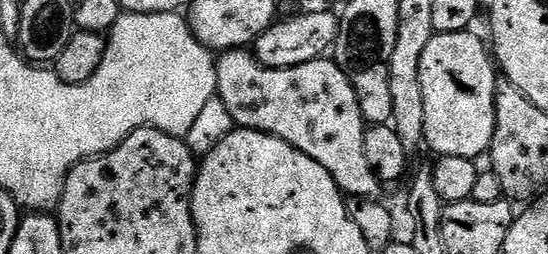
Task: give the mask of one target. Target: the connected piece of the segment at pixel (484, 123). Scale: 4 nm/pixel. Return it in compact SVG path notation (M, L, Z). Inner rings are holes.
M461 30L435 34L420 56L420 89L424 91L424 142L438 156L481 159L496 132L496 92L500 71L492 50L474 35Z

